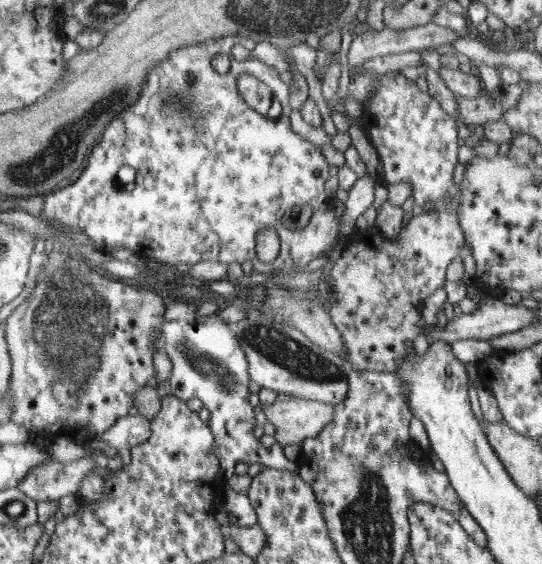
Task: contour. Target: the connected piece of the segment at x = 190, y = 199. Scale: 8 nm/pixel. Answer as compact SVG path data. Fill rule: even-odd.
M225 35L216 37L214 40L203 41L202 43L195 43L191 47L181 47L180 50L174 51L169 55L169 59L163 59L162 63L158 67L154 67L153 70L148 72L148 78L146 79L146 85L144 86L143 92L140 95L138 101L127 110L124 110L117 118L109 122L107 130L101 137L101 143L98 144L97 148L93 149L91 155L89 155L89 165L85 168L75 183L64 187L58 188L56 192L50 192L45 194L43 211L38 215L47 216L49 220L58 220L61 224L79 227L80 231L83 231L93 240L95 249L99 249L103 252L111 252L114 247L128 247L133 250L135 256L140 256L143 259L150 258L151 260L158 260L165 263L172 264L173 267L178 263L187 263L190 265L195 265L195 263L204 261L219 261L226 264L233 263L237 261L243 263L244 261L253 261L257 257L257 232L265 226L275 228L277 234L279 234L280 241L280 252L279 255L270 263L268 263L269 269L279 269L285 267L288 264L300 264L304 268L310 261L317 259L317 257L323 257L321 251L325 251L337 243L337 233L339 233L339 221L337 221L337 215L333 213L336 209L335 204L331 204L331 201L327 201L327 195L323 191L323 185L325 181L329 179L329 167L325 163L325 157L321 155L321 149L311 145L309 141L305 141L303 137L299 137L297 133L291 131L291 123L289 123L289 115L291 115L291 107L289 107L289 87L287 83L281 81L281 77L275 73L275 81L273 81L273 75L269 73L269 69L263 67L261 60L254 57L254 55L248 56L245 61L233 61L235 57L227 55L224 51L231 53L231 48L233 45L243 45L245 49L250 52L255 49L256 42L247 37L241 35ZM244 73L249 73L254 77L257 77L260 81L263 81L273 93L276 101L282 106L282 115L277 119L265 119L261 115L258 115L245 101L241 98L239 94L237 83L240 75ZM121 167L133 167L136 173L136 180L130 186L121 184L117 178L117 173ZM296 205L311 205L313 208L313 215L308 225L303 227L303 229L288 229L283 223L283 217L285 217L285 212Z

